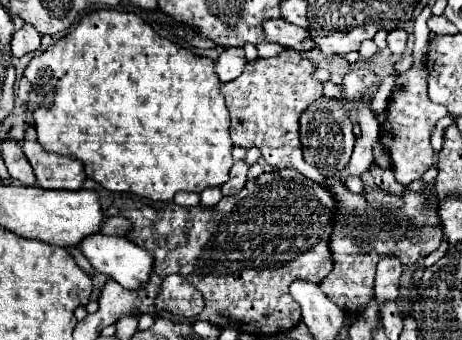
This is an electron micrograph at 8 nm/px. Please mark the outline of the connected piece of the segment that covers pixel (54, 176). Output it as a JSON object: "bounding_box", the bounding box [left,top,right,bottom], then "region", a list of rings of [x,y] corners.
{"bounding_box":[23,124,85,190],"region":[[[29,124],[23,138],[23,152],[29,164],[35,170],[37,186],[41,188],[61,188],[61,190],[79,190],[85,172],[77,158],[61,156],[55,152],[45,152],[37,142],[35,126]]]}

